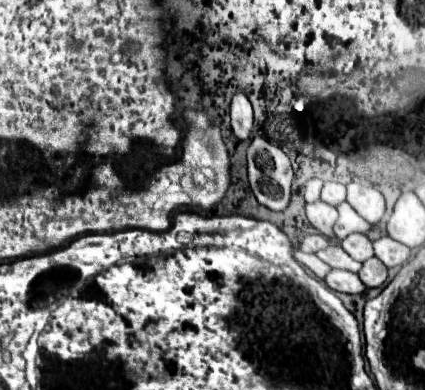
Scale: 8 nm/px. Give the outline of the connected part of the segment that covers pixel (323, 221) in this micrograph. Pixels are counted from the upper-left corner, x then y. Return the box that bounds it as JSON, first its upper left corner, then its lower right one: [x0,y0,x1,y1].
[306,199,338,241]

